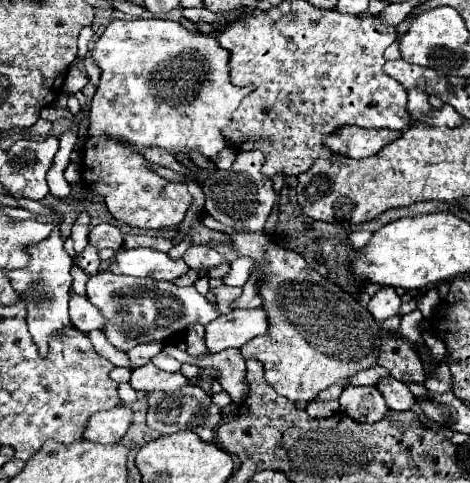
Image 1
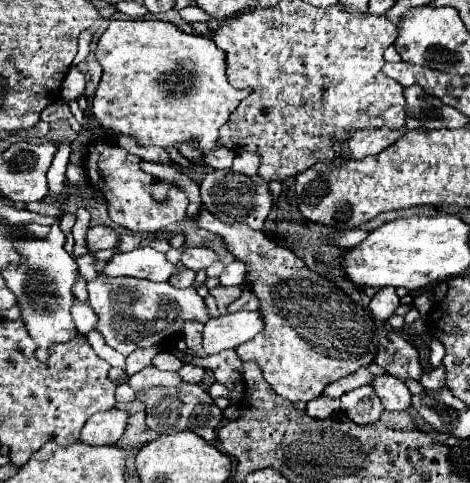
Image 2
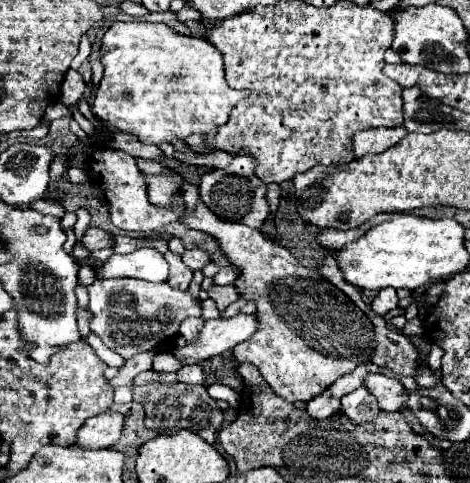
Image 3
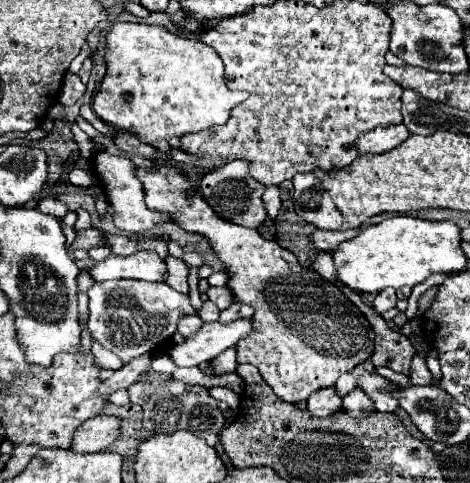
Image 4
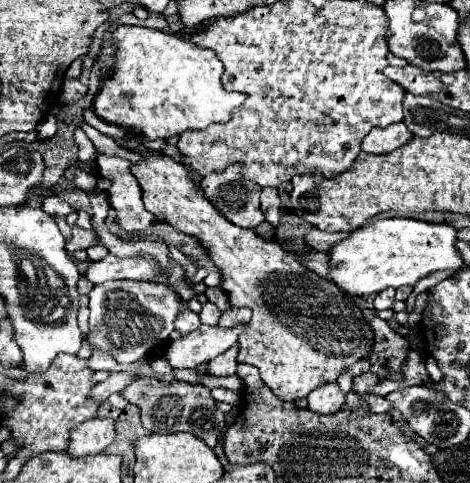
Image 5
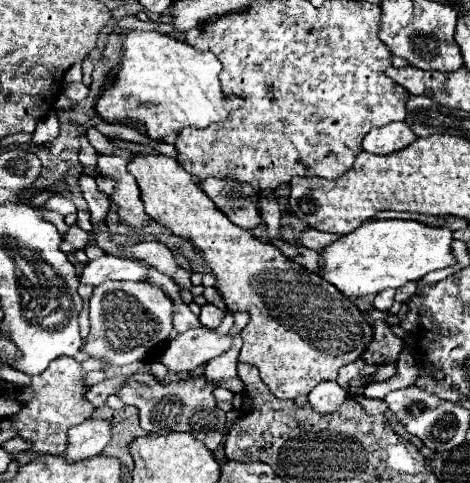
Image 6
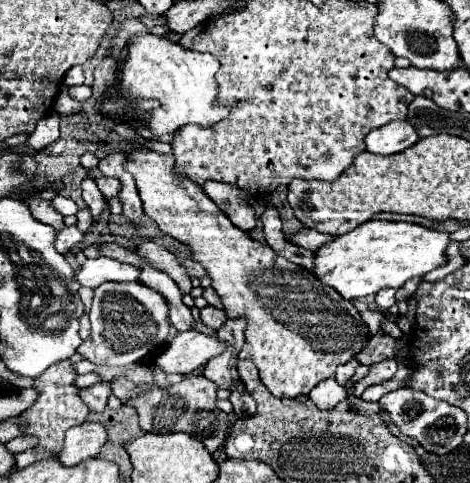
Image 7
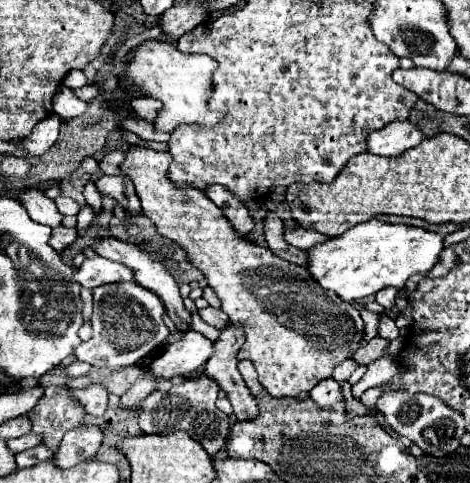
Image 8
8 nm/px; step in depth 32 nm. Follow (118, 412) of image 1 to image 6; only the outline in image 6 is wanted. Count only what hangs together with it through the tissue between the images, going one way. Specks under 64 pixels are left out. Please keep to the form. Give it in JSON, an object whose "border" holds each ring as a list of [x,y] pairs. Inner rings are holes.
{"border":[[[86,420],[74,428],[68,430],[64,460],[80,462],[84,458],[96,456],[102,452],[102,448],[110,442],[110,424],[104,420]]]}

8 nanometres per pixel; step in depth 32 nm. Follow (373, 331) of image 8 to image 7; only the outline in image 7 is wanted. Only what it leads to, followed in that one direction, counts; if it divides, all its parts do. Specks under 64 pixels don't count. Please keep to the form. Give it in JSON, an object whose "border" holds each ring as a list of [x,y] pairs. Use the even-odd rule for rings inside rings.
{"border":[[[369,309],[361,312],[360,314],[369,329],[369,334],[374,336],[378,331],[378,322],[385,317],[385,314],[383,312]]]}

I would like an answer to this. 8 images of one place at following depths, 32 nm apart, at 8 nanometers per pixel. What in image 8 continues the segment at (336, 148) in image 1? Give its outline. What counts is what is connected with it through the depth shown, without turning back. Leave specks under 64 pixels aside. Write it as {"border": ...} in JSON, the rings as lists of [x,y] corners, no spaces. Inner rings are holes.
{"border":[[[410,120],[406,122],[392,122],[388,126],[384,126],[378,132],[372,132],[368,136],[368,152],[378,154],[378,156],[400,156],[402,152],[418,146],[424,140],[424,132],[410,124]]]}

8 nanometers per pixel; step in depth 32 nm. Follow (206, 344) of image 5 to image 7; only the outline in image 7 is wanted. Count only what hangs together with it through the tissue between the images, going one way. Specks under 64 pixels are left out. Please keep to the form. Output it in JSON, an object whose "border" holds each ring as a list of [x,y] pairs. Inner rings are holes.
{"border":[[[198,330],[180,332],[172,344],[156,358],[154,366],[160,368],[164,374],[174,372],[194,372],[196,368],[204,366],[212,356],[222,352],[224,344],[216,336],[206,336]]]}

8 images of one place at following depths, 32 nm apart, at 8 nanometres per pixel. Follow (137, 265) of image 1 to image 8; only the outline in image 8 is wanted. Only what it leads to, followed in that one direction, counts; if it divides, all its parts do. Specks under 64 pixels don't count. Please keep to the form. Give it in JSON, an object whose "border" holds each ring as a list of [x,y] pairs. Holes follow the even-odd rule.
{"border":[[[86,258],[82,266],[74,272],[72,280],[76,280],[80,286],[92,290],[100,284],[110,284],[110,282],[126,282],[132,280],[132,270],[126,268],[124,264],[112,262],[108,258]]]}

